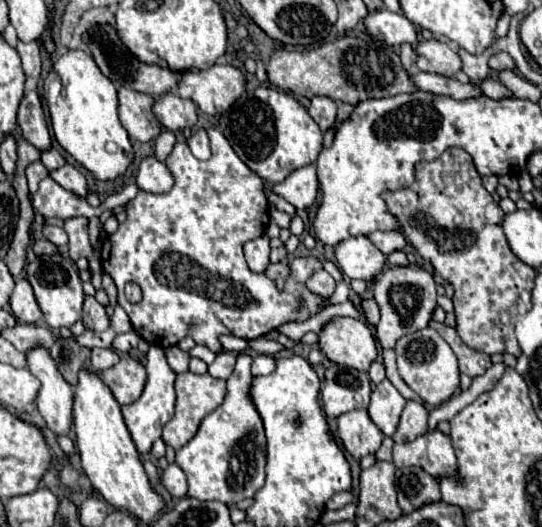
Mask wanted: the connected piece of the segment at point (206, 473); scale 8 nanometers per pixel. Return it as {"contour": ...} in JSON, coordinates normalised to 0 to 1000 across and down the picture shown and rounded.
{"contour":[[[441,670],[434,704],[419,719],[415,761],[375,795],[363,825],[323,860],[323,877],[349,913],[345,939],[356,947],[434,958],[452,943],[467,943],[489,917],[489,822],[482,791],[459,757],[459,700],[463,677]]]}

